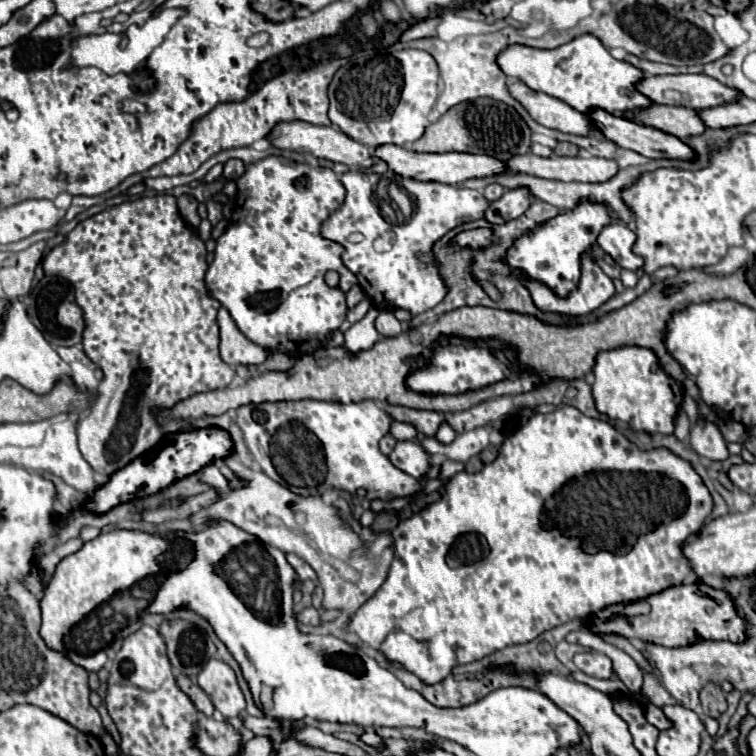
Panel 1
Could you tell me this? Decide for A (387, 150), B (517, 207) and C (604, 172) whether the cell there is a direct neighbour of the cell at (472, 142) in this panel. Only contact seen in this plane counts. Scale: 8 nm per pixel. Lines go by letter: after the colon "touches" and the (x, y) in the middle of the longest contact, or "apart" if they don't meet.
A: touches (458, 152)
B: apart
C: touches (516, 155)

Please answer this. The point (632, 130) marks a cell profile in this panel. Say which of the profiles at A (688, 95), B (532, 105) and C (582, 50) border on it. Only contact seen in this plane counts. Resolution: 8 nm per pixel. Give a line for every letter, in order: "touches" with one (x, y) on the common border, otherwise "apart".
A: apart
B: touches (594, 124)
C: touches (603, 110)

